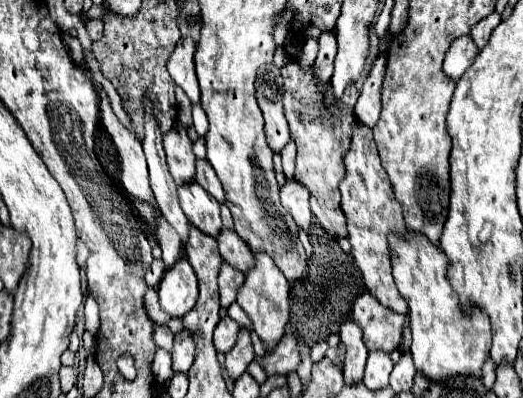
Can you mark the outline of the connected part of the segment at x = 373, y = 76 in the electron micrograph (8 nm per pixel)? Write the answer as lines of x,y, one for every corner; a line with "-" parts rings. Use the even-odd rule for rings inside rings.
377,57
377,61
373,63
363,87
361,87
361,95
359,101
355,105
355,115
357,119
367,125
367,127
375,127
379,113
381,113
381,83
383,83
383,75
385,75
385,57

